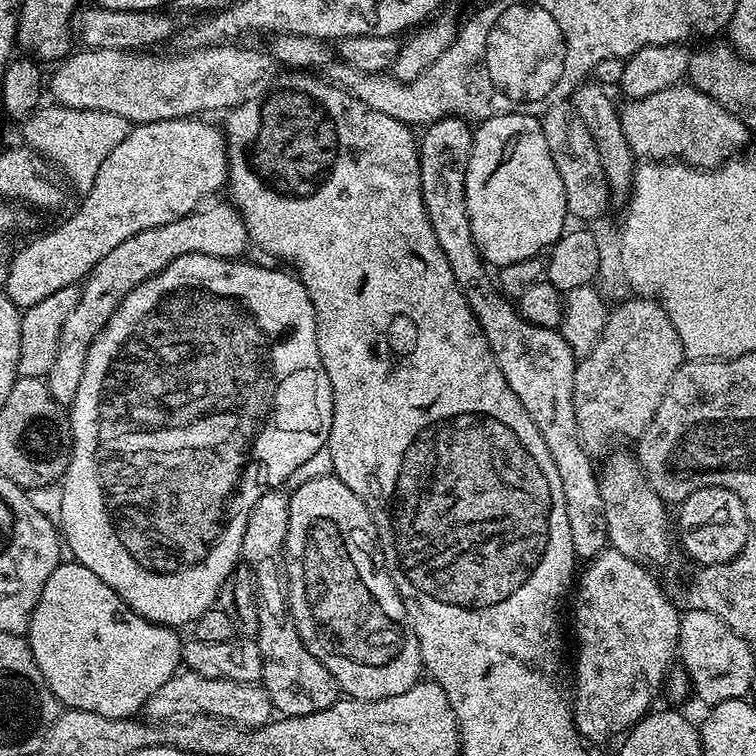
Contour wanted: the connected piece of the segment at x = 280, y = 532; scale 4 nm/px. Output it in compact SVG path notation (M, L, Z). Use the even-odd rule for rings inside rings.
M273 490L258 498L254 510L250 510L248 515L240 555L242 562L256 579L258 634L254 639L260 647L264 663L263 686L268 692L273 709L280 716L305 716L311 712L326 710L338 699L338 689L330 670L326 670L326 666L322 666L322 662L318 662L318 658L314 658L314 654L310 654L310 650L300 640L292 614L288 611L286 580L282 575L284 543L290 522L288 498L289 493L284 490Z

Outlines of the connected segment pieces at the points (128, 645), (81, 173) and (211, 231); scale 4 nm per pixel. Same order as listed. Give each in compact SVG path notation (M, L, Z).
M61 562L54 574L46 578L42 598L38 598L38 606L34 606L26 633L34 662L61 705L65 709L90 710L106 718L135 717L139 713L136 711L147 705L154 690L159 690L171 676L176 675L182 664L182 640L176 636L179 636L177 629L142 618L130 610L130 606L126 606L126 602L122 602L122 598L118 598L118 594L114 594L98 574L94 574L94 570L86 570L86 566L75 562Z
M55 102L49 105L49 108L37 108L23 121L23 143L49 165L57 164L64 171L65 178L77 188L77 193L86 193L90 186L94 186L94 174L98 174L98 166L102 166L102 162L106 162L106 154L110 154L110 150L114 150L114 146L126 138L130 125L118 114L61 108Z
M209 203L174 222L166 222L162 226L142 230L126 238L126 242L114 246L114 250L110 250L110 254L102 258L102 262L93 266L80 288L78 306L70 310L70 318L66 318L66 326L62 326L54 362L46 377L50 394L59 404L71 405L74 394L78 390L78 382L82 380L82 366L86 362L86 354L92 339L104 329L110 314L114 314L122 298L130 294L134 286L158 274L174 257L182 254L210 254L229 258L240 258L245 255L244 247L249 247L250 241L244 219L231 203L223 203Z

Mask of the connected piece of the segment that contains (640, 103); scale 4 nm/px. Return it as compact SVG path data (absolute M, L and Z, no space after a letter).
M681 82L666 90L658 90L658 94L649 94L646 98L628 100L619 109L622 131L626 134L626 142L633 156L641 161L658 160L661 162L680 162L691 164L694 168L716 168L737 155L739 148L744 148L750 139L748 127L734 114L730 114L714 98L702 94L690 82Z

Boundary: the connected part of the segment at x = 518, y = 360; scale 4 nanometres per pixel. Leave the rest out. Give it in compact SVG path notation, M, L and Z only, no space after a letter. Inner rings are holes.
M448 116L444 120L427 125L423 132L418 140L422 202L426 206L434 238L438 238L438 246L442 246L442 254L446 254L446 262L450 262L450 270L454 270L454 278L473 314L476 315L480 329L488 340L488 349L494 354L506 382L510 382L510 390L518 394L518 402L522 402L526 414L530 414L534 426L538 426L546 442L546 450L550 450L550 458L554 458L554 466L558 466L558 478L562 478L562 495L566 497L566 518L570 521L570 538L574 538L576 555L584 562L593 560L599 552L609 547L609 543L606 534L606 510L602 510L598 468L597 465L592 465L595 464L593 457L589 456L582 446L578 418L574 418L574 374L578 363L577 353L573 352L572 347L566 342L563 331L531 324L527 318L520 315L517 305L494 283L489 265L485 264L480 251L476 249L466 210L466 170L472 153L473 125L467 120Z

